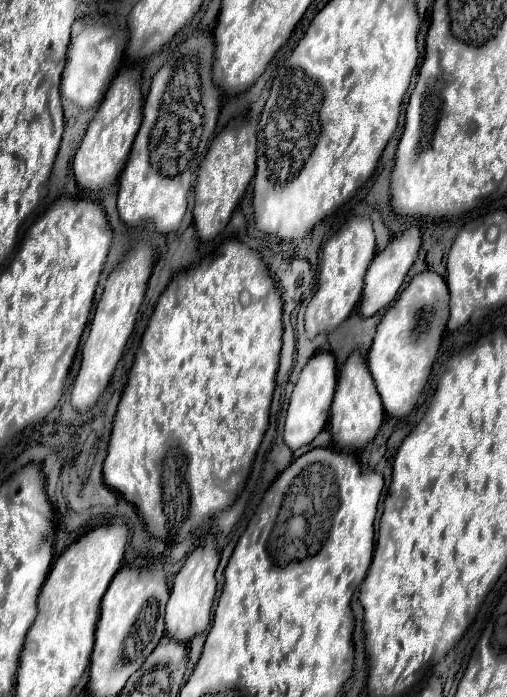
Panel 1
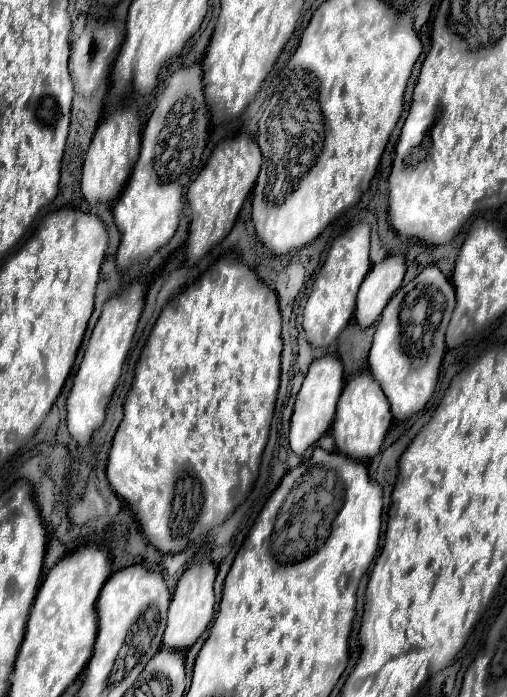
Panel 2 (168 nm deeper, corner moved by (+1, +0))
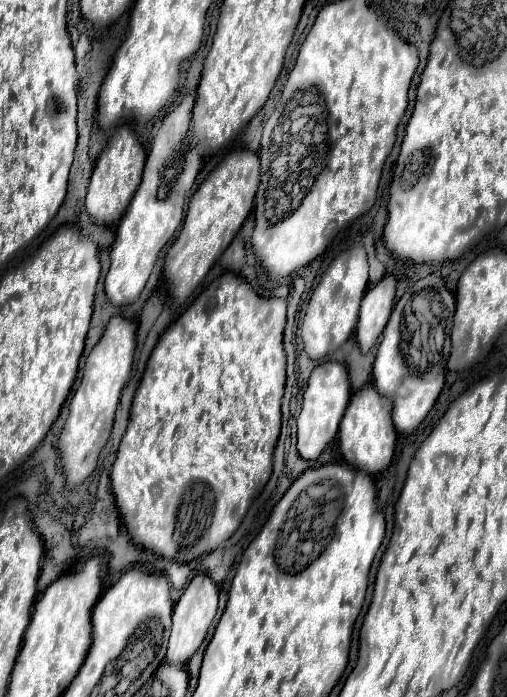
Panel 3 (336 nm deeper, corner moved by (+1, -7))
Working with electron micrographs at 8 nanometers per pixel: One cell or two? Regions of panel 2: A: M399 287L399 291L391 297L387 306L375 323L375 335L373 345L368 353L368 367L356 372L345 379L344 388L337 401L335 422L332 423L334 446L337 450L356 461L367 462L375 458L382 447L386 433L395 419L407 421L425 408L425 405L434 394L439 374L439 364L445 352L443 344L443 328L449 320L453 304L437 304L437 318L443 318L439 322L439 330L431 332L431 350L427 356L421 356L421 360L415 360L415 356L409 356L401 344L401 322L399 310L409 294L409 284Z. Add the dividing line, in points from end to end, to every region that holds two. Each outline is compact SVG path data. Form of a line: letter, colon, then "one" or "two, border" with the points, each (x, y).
A: two, border (368, 367), (370, 374), (382, 389), (393, 418)

